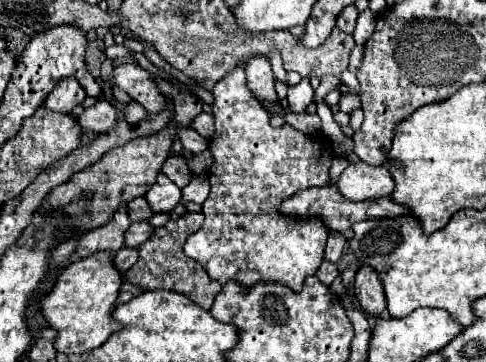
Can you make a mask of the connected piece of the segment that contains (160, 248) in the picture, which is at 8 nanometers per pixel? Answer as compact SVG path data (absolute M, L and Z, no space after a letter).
M186 212L184 216L180 216L178 220L168 220L164 226L154 228L152 236L138 246L140 250L140 258L138 262L124 274L126 282L132 284L140 284L146 290L172 290L178 294L184 294L186 298L190 298L194 304L202 306L202 308L210 308L216 294L220 292L222 284L218 284L218 280L210 278L208 272L192 258L188 258L182 250L186 238L190 234L194 234L196 230L200 230L204 222L204 214L202 212Z

